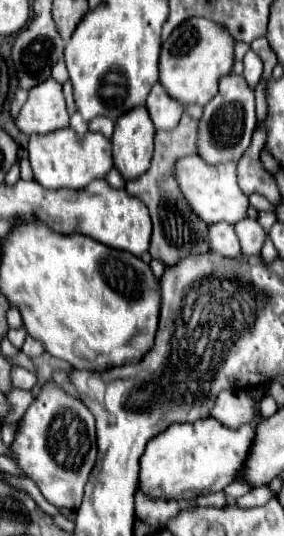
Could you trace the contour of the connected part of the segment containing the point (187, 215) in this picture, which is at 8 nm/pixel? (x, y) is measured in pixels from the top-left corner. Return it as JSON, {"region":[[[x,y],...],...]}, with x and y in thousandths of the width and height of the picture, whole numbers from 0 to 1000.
{"region":[[[648,211],[627,237],[613,237],[606,244],[556,244],[542,256],[542,289],[535,289],[528,315],[486,334],[444,341],[444,356],[500,371],[528,390],[528,405],[542,420],[528,472],[535,479],[570,483],[585,494],[613,494],[627,483],[669,472],[697,476],[732,468],[732,416],[697,409],[697,401],[662,386],[613,334],[620,297],[690,285],[690,237],[697,237],[697,226],[683,226],[662,211]]]}

